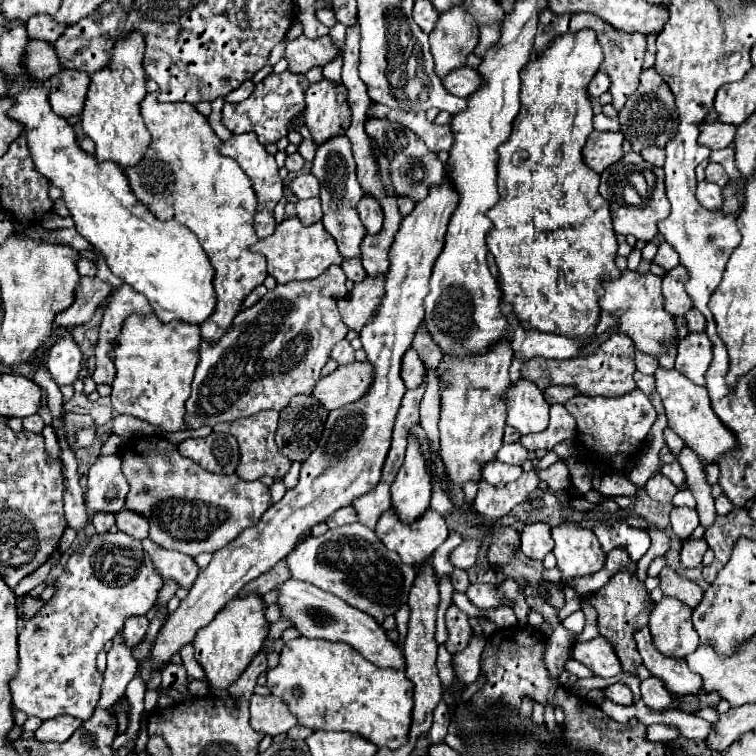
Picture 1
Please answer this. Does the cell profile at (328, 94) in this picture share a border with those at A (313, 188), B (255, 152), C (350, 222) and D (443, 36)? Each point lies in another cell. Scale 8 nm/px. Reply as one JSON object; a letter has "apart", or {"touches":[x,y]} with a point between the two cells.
{"A":"apart","B":"apart","C":{"touches":[330,139]},"D":"apart"}

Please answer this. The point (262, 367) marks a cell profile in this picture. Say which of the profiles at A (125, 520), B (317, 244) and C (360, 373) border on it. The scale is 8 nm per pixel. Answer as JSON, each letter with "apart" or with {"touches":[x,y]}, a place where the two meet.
{"A":"apart","B":{"touches":[312,278]},"C":{"touches":[315,384]}}

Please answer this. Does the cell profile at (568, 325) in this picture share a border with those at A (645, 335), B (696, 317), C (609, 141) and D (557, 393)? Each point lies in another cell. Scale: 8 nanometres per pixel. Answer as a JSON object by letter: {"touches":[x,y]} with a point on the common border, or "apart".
{"A":{"touches":[604,288]},"B":"apart","C":{"touches":[582,155]},"D":"apart"}

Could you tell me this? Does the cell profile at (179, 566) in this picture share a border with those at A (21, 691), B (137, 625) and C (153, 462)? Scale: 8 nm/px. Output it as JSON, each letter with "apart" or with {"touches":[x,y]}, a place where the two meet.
{"A":{"touches":[151,561]},"B":"apart","C":{"touches":[170,549]}}

